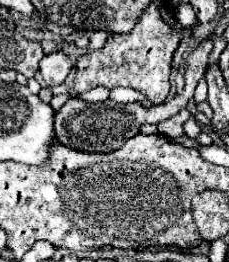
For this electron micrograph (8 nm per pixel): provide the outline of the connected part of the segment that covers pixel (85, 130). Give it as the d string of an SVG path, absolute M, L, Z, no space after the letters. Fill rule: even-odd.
M206 39L202 41L194 51L192 55L188 57L188 69L186 69L186 87L180 95L176 95L172 101L166 101L166 103L160 103L160 105L152 105L148 109L142 107L142 103L134 101L134 103L114 103L114 101L102 101L102 103L84 103L82 99L78 97L70 97L64 107L56 113L56 137L58 137L58 143L62 145L68 145L72 149L78 149L78 151L88 151L88 153L108 153L112 149L118 149L126 143L126 139L134 137L138 131L140 131L140 125L142 123L154 123L158 125L160 121L176 115L182 107L186 107L188 99L194 95L194 89L196 89L196 83L198 79L204 75L204 69L206 69L206 63L208 63L208 53L212 49L212 39Z

